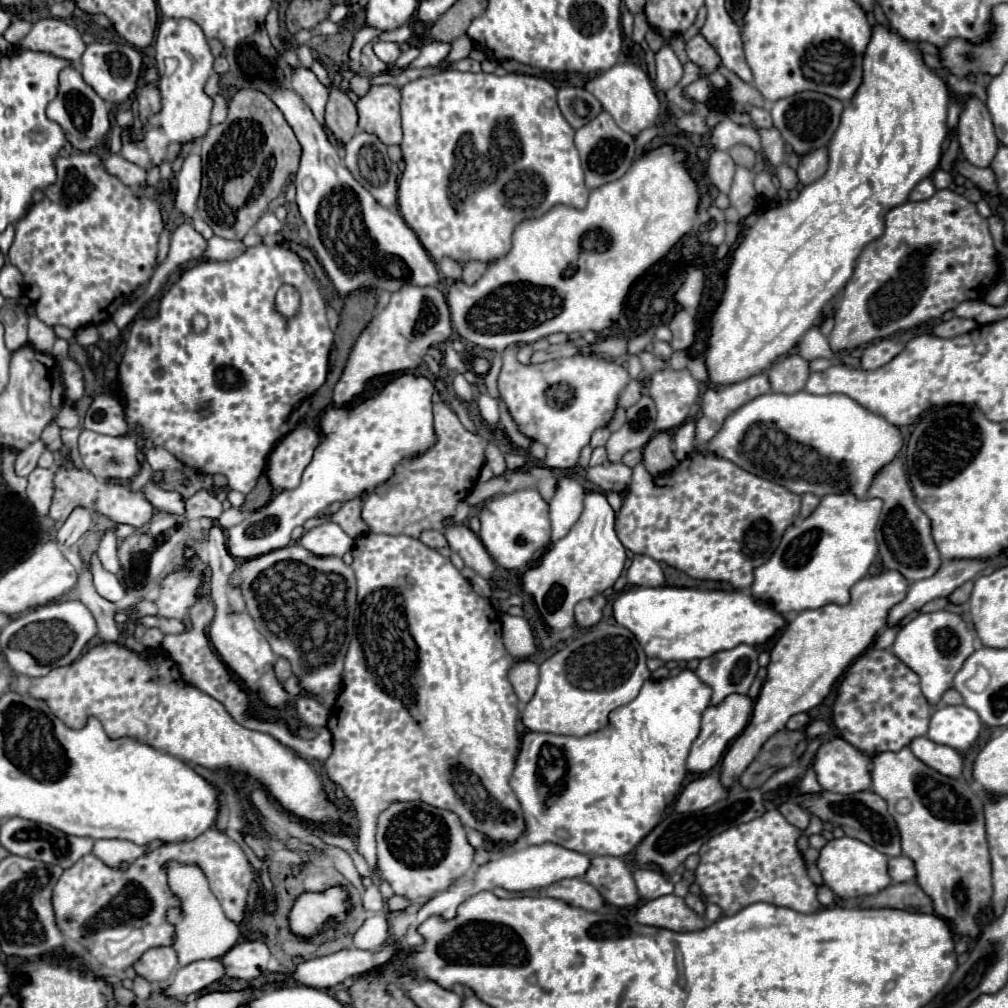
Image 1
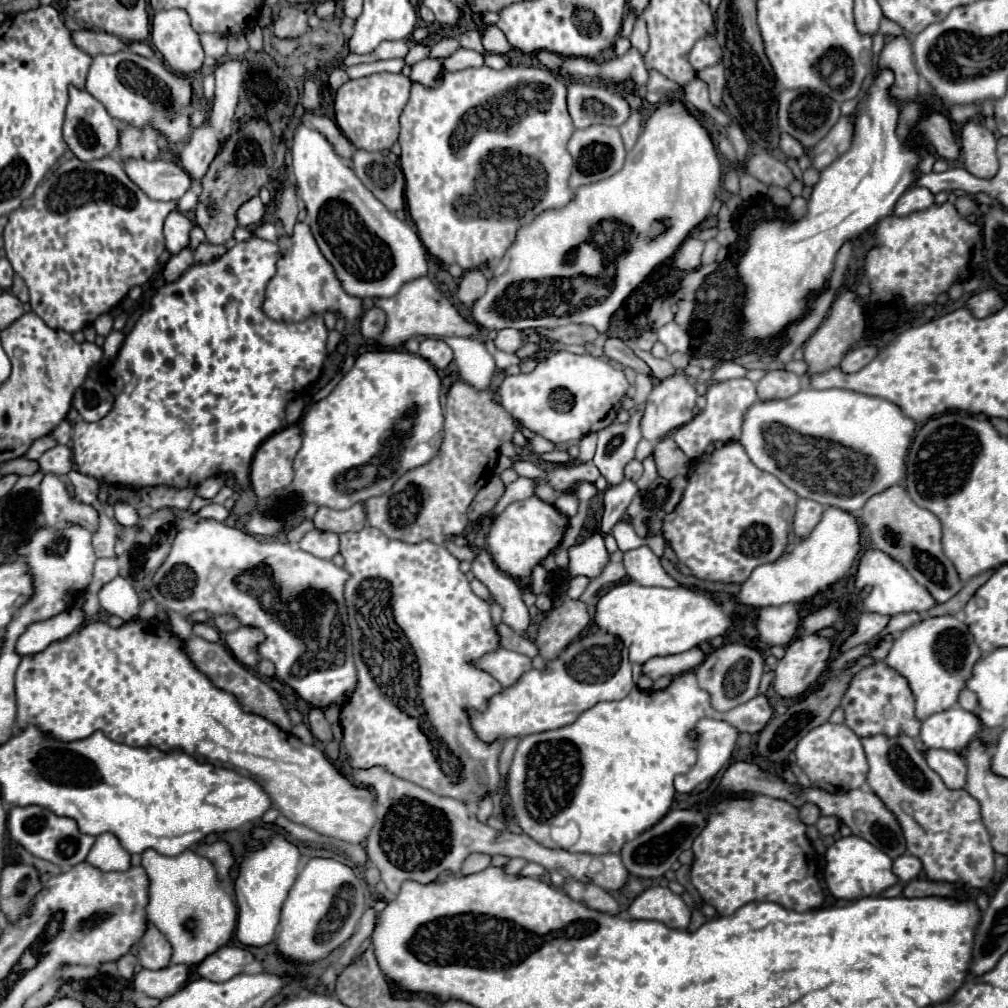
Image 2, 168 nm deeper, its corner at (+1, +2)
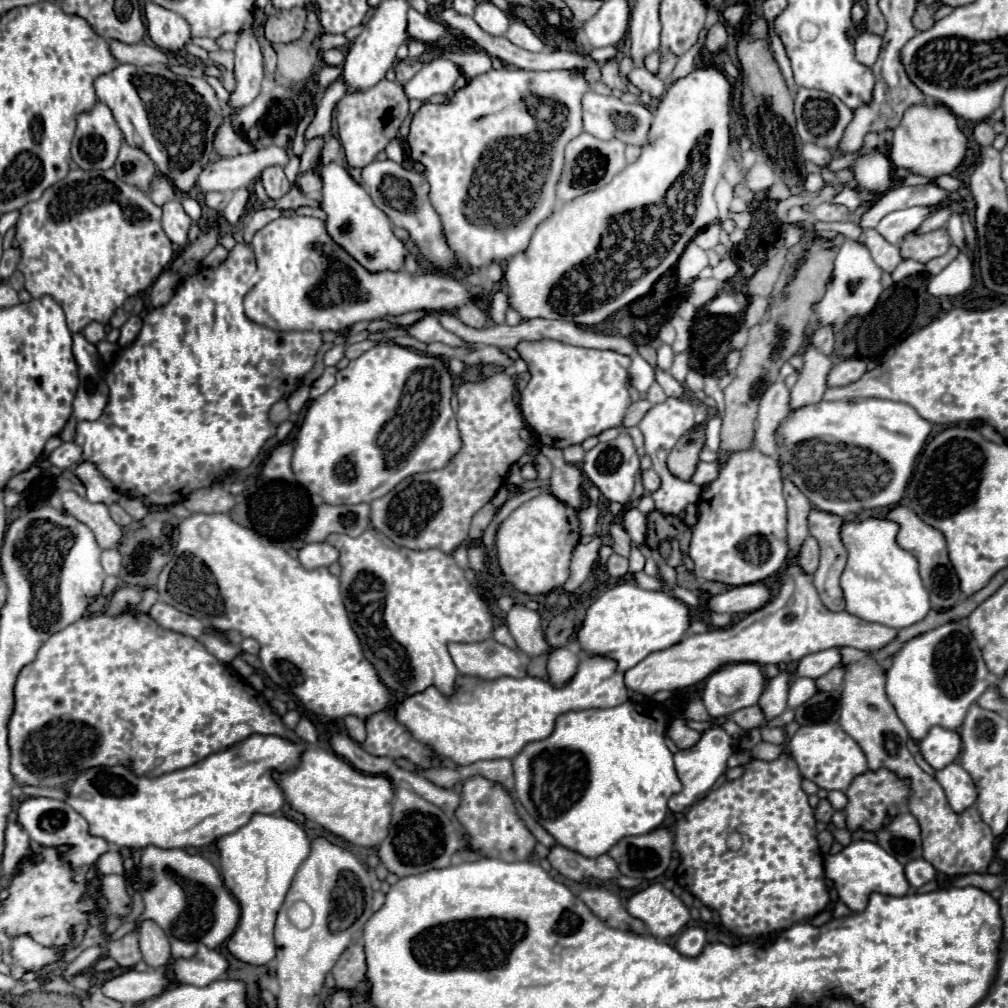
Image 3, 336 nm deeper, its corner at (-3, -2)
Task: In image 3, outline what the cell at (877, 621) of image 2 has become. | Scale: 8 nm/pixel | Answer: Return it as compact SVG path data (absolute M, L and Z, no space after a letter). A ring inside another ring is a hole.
M828 648L828 650L814 652L814 654L804 656L798 662L796 676L800 676L800 678L818 678L818 676L824 676L826 672L830 672L838 662L840 662L838 648Z

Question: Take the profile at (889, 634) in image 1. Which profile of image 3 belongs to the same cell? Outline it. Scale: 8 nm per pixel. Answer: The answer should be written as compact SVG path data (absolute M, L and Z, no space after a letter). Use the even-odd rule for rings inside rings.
M796 678L790 684L790 696L788 696L788 708L798 708L808 698L816 694L816 684L812 678Z

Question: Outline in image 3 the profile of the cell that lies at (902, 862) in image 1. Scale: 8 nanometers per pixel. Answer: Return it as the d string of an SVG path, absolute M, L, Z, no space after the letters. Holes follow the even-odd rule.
M918 858L906 864L906 878L914 888L920 888L936 878L936 868L932 868L932 864L928 864L924 858Z

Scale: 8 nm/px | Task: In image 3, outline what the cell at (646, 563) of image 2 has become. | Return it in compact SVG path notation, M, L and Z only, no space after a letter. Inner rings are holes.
M632 544L632 548L630 548L630 572L638 572L638 570L642 570L644 568L644 556L642 556L642 552L638 550L638 546L636 544Z

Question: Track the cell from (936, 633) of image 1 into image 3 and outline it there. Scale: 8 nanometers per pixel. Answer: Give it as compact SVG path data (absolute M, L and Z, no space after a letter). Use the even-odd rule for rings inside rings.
M942 624L908 640L894 656L888 670L886 692L896 714L908 728L912 740L920 742L932 726L958 730L968 708L990 686L990 672L982 660L982 652L964 624Z

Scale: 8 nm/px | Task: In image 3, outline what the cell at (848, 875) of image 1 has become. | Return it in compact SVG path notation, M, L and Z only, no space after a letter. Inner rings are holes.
M856 840L850 846L846 846L842 852L828 854L824 860L824 870L826 878L834 882L840 900L852 912L862 912L872 892L886 896L904 896L910 890L910 884L904 876L904 866L892 854L884 852L884 848L880 848L876 842L870 840Z

